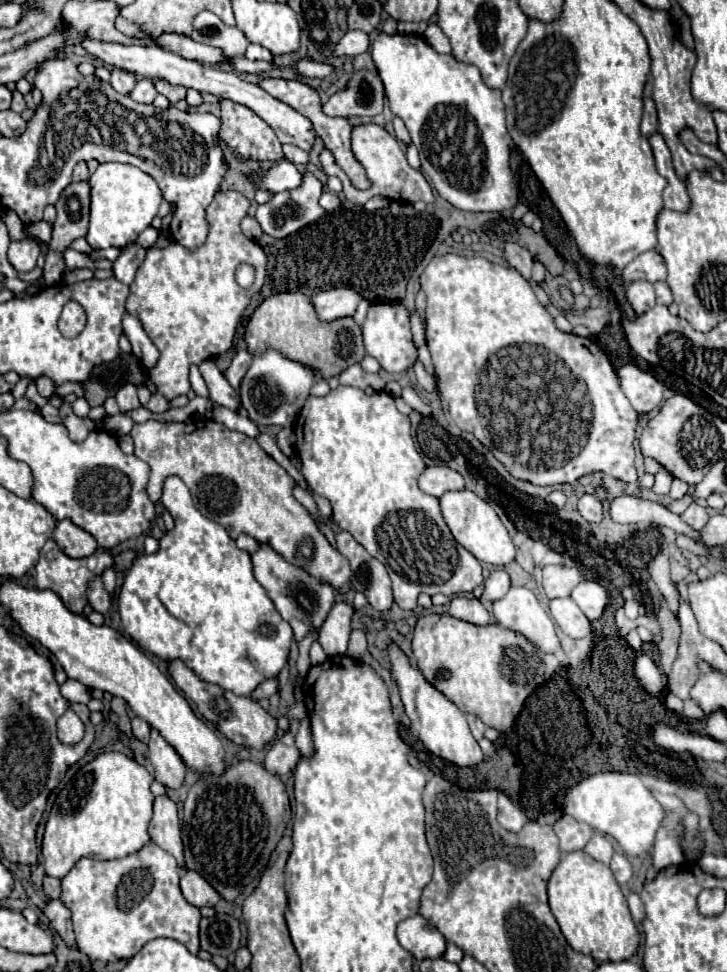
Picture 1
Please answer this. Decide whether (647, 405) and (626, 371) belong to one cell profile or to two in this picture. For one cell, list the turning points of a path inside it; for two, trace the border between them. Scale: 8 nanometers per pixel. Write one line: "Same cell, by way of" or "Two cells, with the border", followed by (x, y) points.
Same cell, by way of (639, 388)

